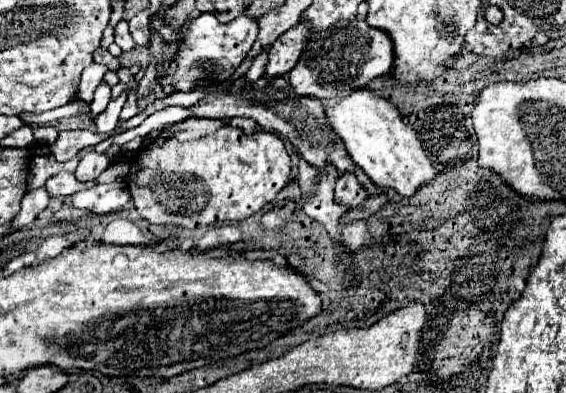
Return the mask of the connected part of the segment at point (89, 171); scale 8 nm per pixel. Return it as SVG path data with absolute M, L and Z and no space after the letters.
M88 152L88 154L80 160L80 164L78 164L78 168L76 168L74 174L76 174L78 182L92 182L92 180L96 180L108 166L110 166L110 160L106 158L106 154Z

